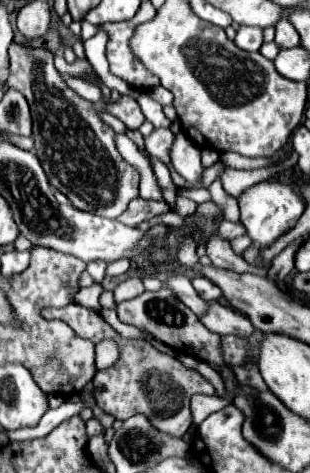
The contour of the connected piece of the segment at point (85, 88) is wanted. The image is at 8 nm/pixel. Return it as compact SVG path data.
M68 77L66 79L68 87L72 87L78 95L82 95L84 99L88 101L112 101L112 97L104 97L104 93L100 91L98 85L92 85L92 83L86 83L84 79L74 79L74 77Z

